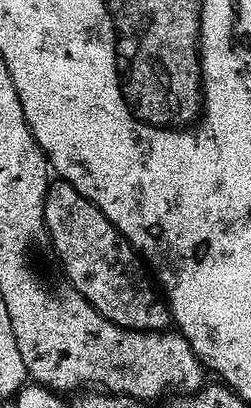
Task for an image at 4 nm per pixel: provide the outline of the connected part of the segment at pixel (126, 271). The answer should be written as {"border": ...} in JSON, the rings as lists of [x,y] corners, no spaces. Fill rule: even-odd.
{"border":[[[61,179],[51,180],[46,186],[44,219],[49,244],[51,246],[54,244],[54,249],[58,252],[58,261],[62,264],[67,279],[70,280],[67,282],[87,303],[96,307],[96,311],[100,311],[104,319],[141,333],[160,333],[171,328],[170,307],[166,304],[165,296],[160,295],[142,258],[130,246],[124,234],[119,233],[118,228],[87,197],[80,195],[76,187]]]}

